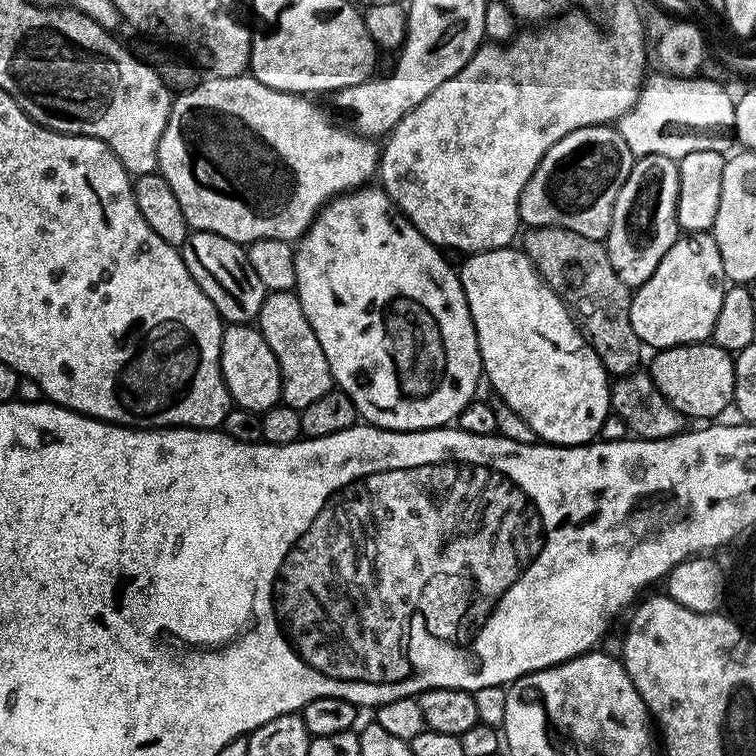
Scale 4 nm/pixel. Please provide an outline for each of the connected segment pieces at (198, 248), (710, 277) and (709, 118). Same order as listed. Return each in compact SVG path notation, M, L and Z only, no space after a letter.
M192 230L186 242L179 245L178 251L184 257L186 270L190 270L194 282L198 282L202 294L214 302L221 317L229 325L248 324L259 317L266 290L258 274L254 274L254 266L250 266L245 245L237 244L230 238L222 238L222 234Z
M708 232L681 235L679 240L666 250L666 258L658 262L658 270L650 274L650 278L635 289L630 306L630 322L634 326L634 334L638 334L641 345L662 348L677 348L683 344L699 344L707 341L714 330L714 322L718 312L722 310L722 298L726 287L726 277L722 266L722 254L718 254L718 242Z
M659 75L647 81L640 103L618 124L618 131L626 146L630 146L633 157L662 154L679 162L682 157L698 154L700 150L727 153L728 147L734 144L734 96L715 80Z

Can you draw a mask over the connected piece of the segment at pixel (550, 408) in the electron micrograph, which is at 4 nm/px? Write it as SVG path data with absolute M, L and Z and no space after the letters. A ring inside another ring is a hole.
M519 247L492 248L489 252L477 252L469 255L465 260L468 261L462 266L459 265L458 268L460 285L464 288L468 309L474 322L474 330L476 331L478 346L480 347L482 372L486 377L487 383L488 380L492 383L492 388L496 391L495 395L499 399L504 400L506 406L510 406L510 410L514 410L514 414L518 414L518 418L522 418L526 422L526 426L530 426L530 430L534 430L536 437L543 443L555 444L557 446L593 443L600 436L600 428L603 426L604 420L610 415L610 373L602 366L598 354L582 335L581 329L578 327L577 321L574 319L568 305L559 300L554 294L554 290L541 281L540 276L536 272L536 267L529 262L527 256L524 255Z

